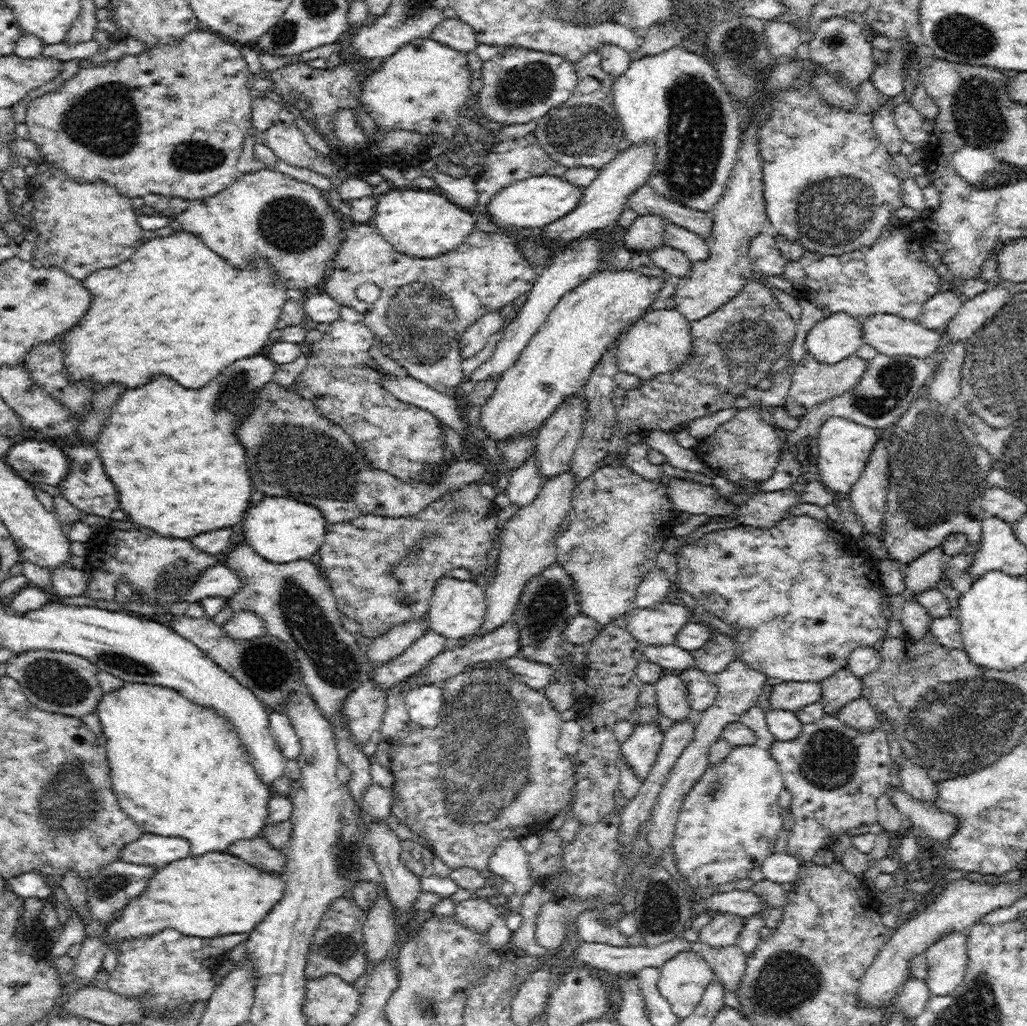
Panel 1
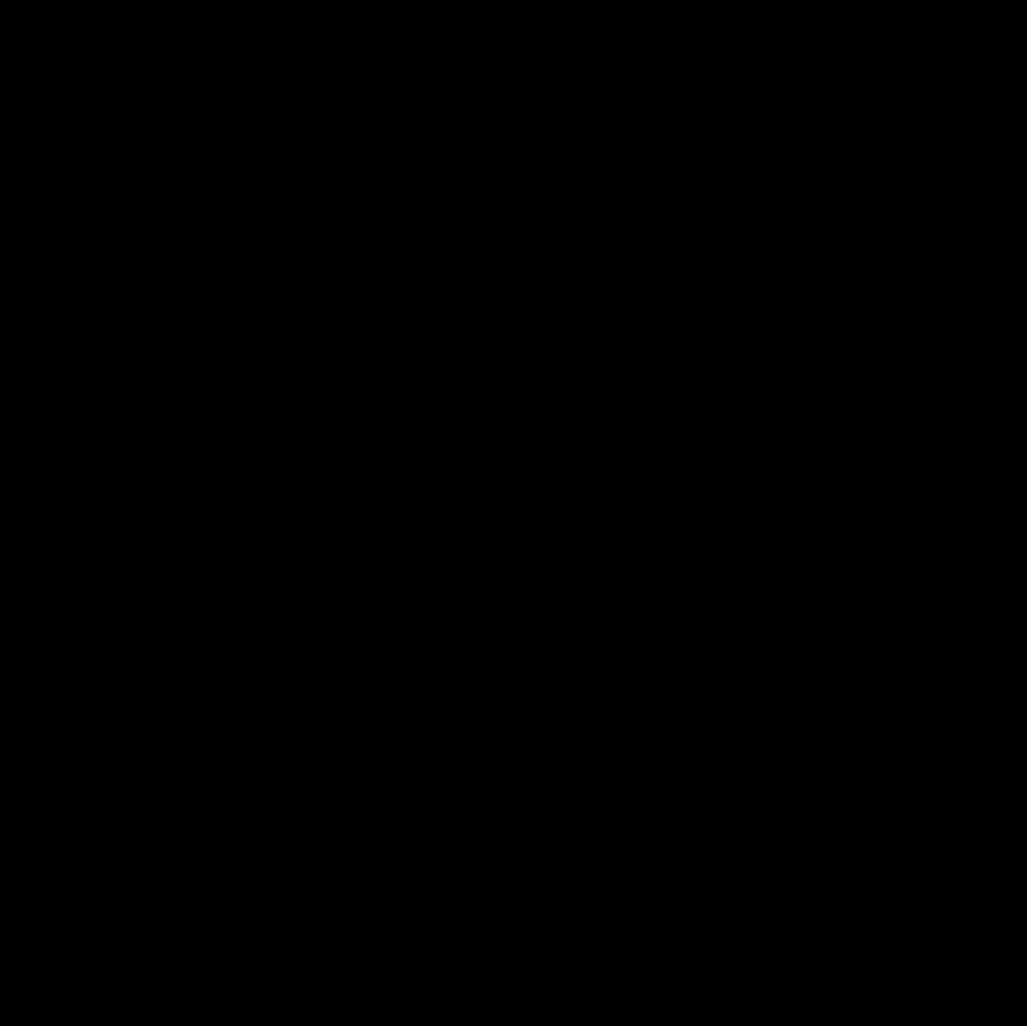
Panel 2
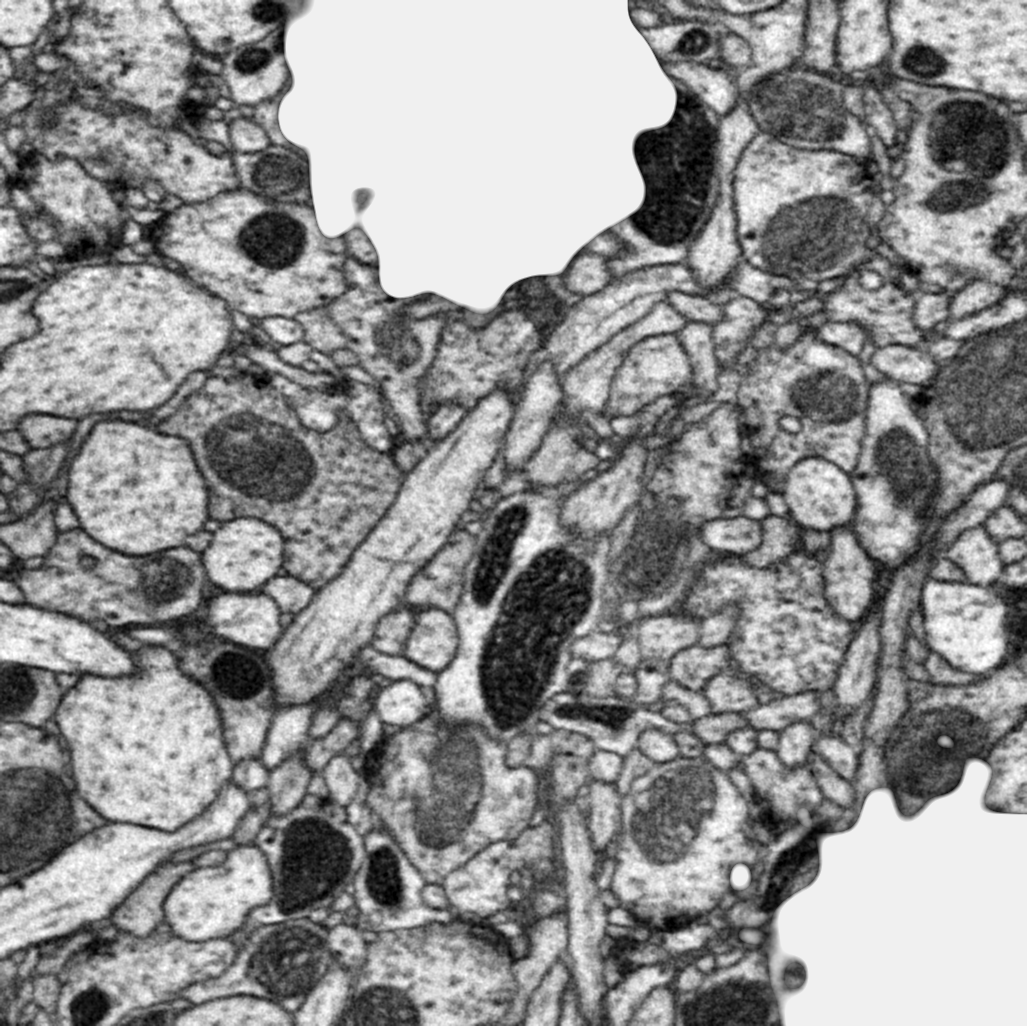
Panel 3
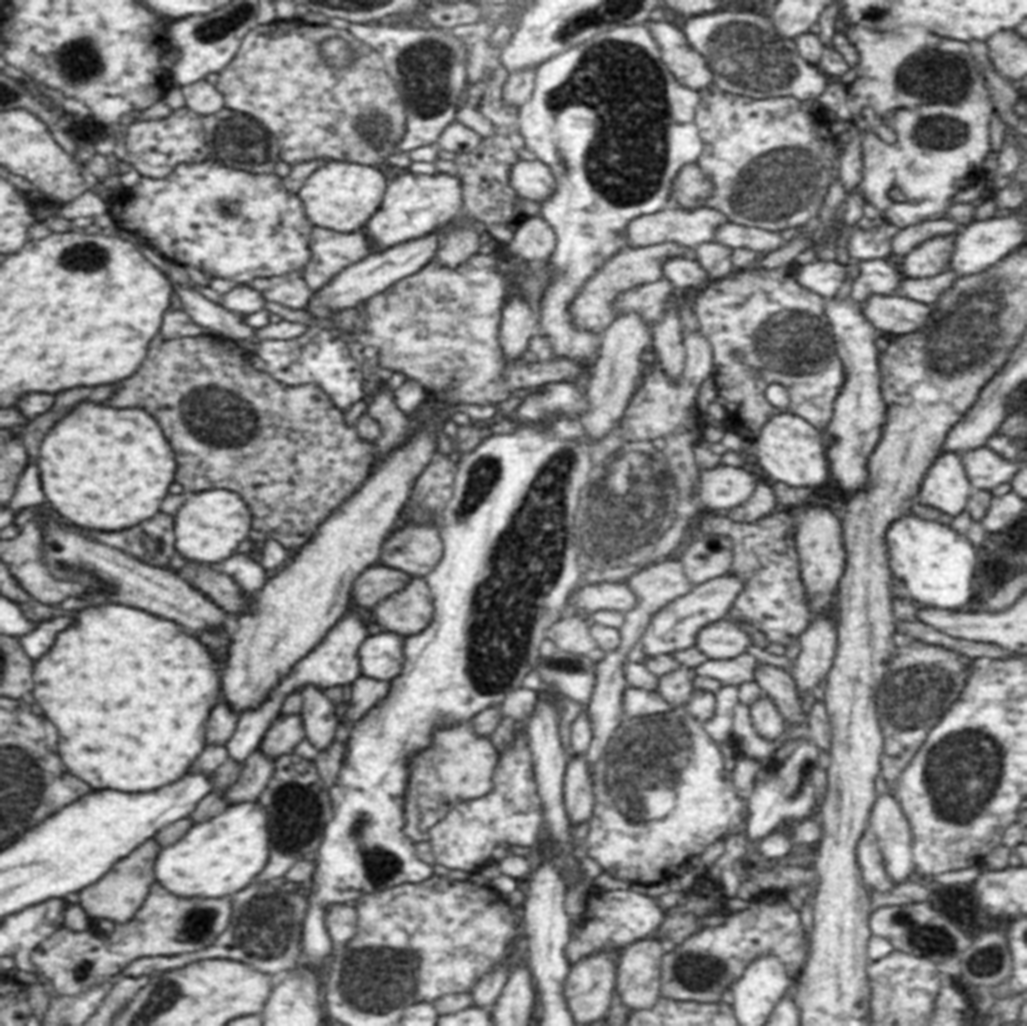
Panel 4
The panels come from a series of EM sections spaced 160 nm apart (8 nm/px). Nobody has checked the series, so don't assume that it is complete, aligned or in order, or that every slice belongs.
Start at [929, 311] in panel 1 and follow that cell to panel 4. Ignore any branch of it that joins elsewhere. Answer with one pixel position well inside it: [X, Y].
[911, 237]

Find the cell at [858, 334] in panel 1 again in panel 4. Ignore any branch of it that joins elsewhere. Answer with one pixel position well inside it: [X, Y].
[825, 278]

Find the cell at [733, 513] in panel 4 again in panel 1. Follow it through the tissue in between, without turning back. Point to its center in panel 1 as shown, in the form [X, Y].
[763, 510]

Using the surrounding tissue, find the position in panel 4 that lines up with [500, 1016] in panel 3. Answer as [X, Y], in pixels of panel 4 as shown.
[487, 973]

